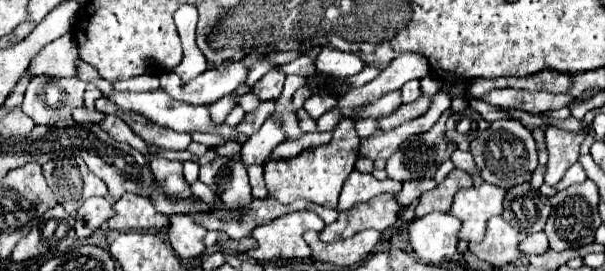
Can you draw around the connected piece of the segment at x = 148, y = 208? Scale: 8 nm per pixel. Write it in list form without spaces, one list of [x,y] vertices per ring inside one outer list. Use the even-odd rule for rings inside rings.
[[[125,193],[113,203],[115,215],[107,221],[111,231],[147,231],[163,229],[169,225],[169,217],[155,211],[153,203],[135,193]]]

